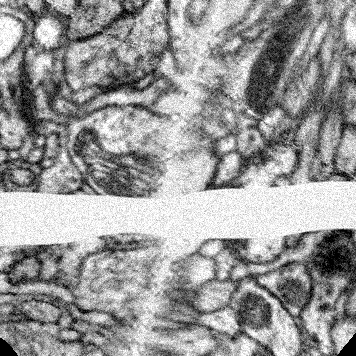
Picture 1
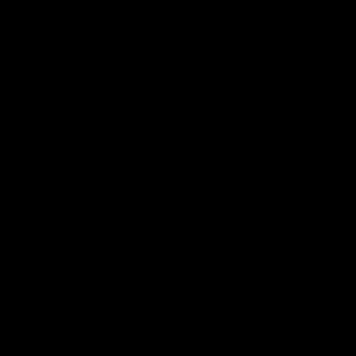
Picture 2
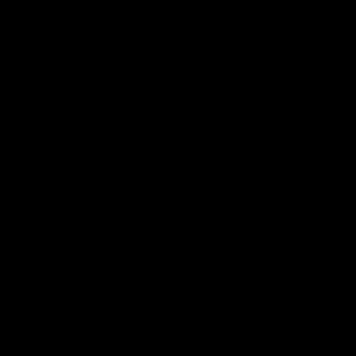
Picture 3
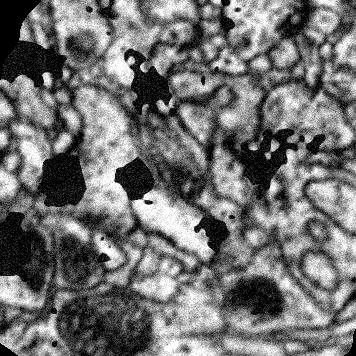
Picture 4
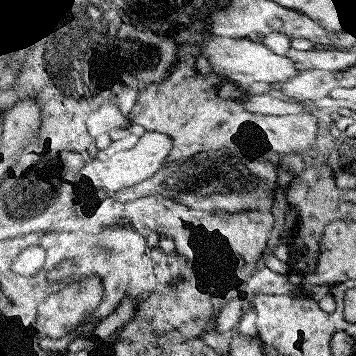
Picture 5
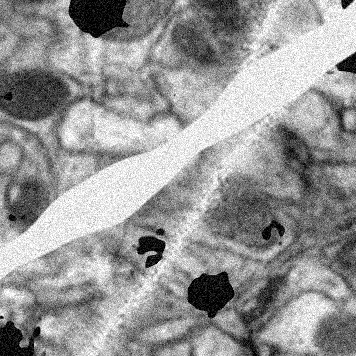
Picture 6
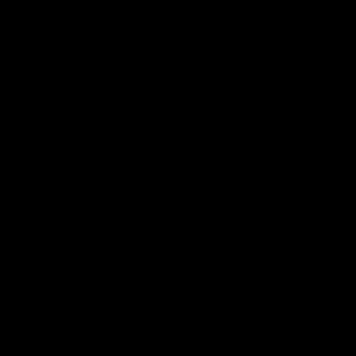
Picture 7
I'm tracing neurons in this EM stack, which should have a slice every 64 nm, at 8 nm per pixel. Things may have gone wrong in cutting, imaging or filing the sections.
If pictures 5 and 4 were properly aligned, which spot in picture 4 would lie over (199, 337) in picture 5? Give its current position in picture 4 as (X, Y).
(302, 91)

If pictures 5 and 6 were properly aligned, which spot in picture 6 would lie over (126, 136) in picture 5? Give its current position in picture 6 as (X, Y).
(145, 98)

